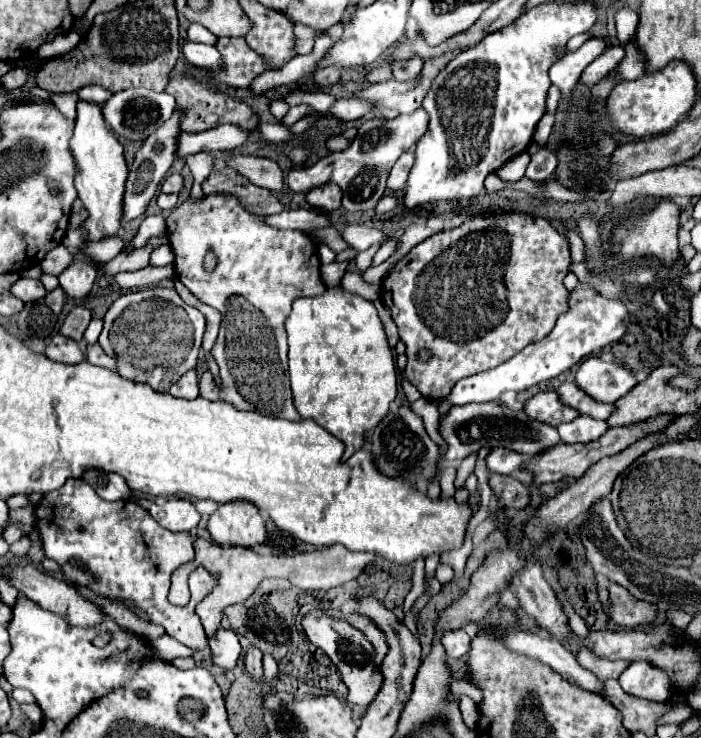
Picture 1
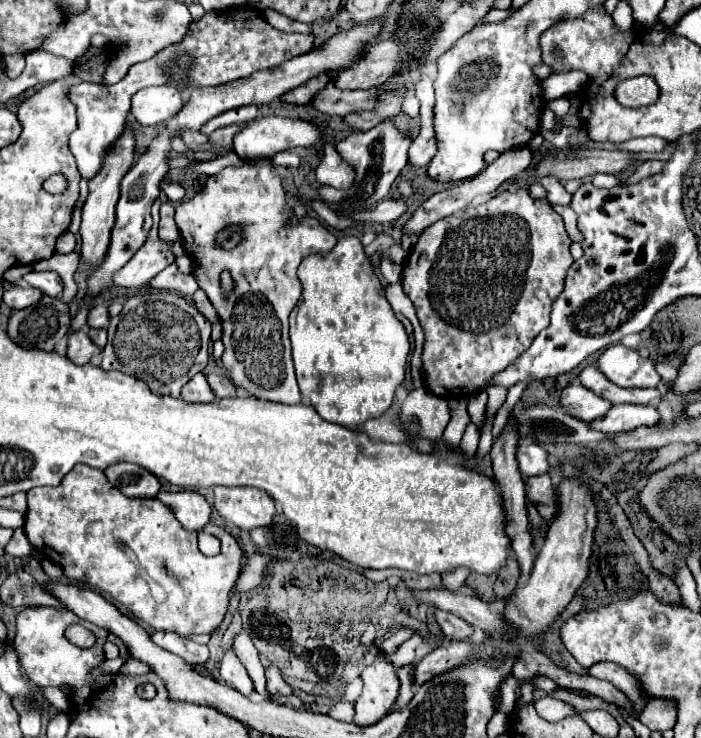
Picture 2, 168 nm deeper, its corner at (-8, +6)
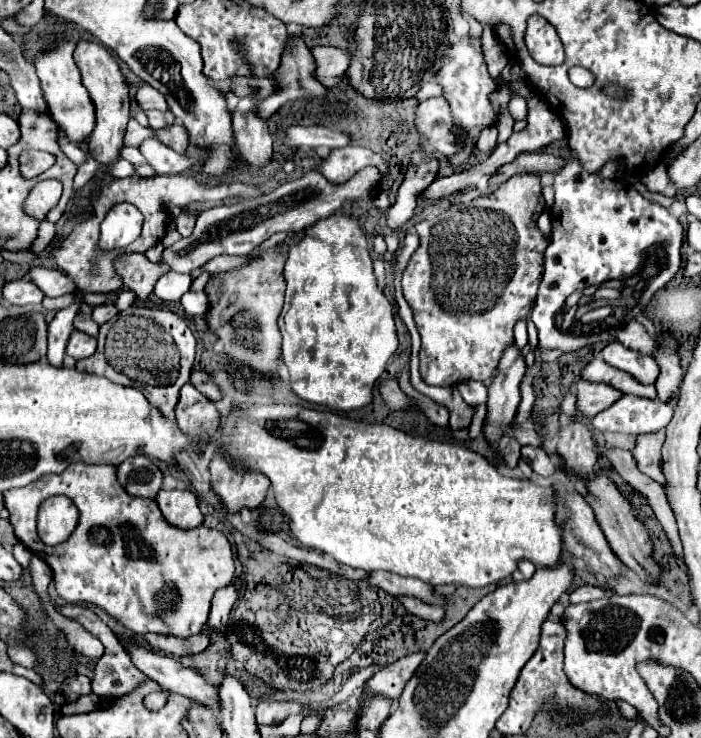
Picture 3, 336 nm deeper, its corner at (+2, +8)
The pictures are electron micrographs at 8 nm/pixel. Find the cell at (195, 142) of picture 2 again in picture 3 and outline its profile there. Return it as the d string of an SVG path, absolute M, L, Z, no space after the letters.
M148 110L146 116L148 116L148 120L150 120L150 126L156 128L156 130L160 130L160 128L168 128L168 126L174 124L174 114L170 114L170 110L168 110L168 112Z

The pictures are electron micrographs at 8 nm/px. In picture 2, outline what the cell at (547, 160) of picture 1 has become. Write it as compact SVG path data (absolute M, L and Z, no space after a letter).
M544 178L544 180L540 180L540 184L544 186L544 190L546 190L546 200L550 202L550 204L562 204L562 206L568 206L570 204L570 194L564 190L564 186L562 186L562 182L558 182L556 178Z

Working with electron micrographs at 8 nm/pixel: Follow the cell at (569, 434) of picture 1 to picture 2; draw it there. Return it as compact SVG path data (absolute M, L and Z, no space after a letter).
M616 404L608 410L606 416L594 420L590 426L608 434L628 434L640 426L656 426L660 414L654 406L640 404Z

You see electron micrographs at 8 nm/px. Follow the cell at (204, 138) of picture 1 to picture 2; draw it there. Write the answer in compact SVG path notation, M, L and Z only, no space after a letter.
M272 116L272 118L260 118L244 124L242 132L234 136L234 150L240 154L240 158L258 158L258 156L274 156L284 150L316 146L318 142L322 142L322 132L318 130L316 124Z

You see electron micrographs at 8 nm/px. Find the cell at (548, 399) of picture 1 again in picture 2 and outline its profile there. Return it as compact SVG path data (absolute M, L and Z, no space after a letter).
M574 380L570 386L566 386L562 390L560 404L584 422L598 420L612 408L612 404L608 400L604 400L602 396L596 396L592 390L584 388L578 380Z

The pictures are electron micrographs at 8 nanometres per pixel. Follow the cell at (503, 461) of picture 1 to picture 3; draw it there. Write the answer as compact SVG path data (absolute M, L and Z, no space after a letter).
M522 446L522 460L526 460L532 466L532 470L540 476L552 476L556 472L556 466L542 448Z

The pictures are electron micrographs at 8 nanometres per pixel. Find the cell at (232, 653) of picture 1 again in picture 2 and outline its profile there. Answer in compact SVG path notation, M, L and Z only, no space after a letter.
M226 650L222 656L222 666L220 666L220 676L226 684L230 684L232 688L236 688L240 694L244 696L252 696L254 694L254 686L252 680L246 672L246 668L242 666L242 662L236 658L234 650Z

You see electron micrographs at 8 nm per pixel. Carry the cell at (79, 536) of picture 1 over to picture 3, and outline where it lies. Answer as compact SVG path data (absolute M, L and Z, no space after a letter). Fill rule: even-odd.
M74 462L62 474L46 476L42 482L32 482L24 488L4 492L4 506L10 512L10 522L18 540L38 558L42 558L54 572L54 584L58 594L66 602L92 602L104 608L110 616L118 618L126 628L136 634L172 634L178 638L194 636L208 622L210 602L216 590L226 588L234 578L234 556L228 538L214 528L180 530L164 522L158 504L148 498L134 498L118 486L114 478L114 466L96 466ZM50 496L68 496L80 512L80 520L70 538L58 546L46 546L36 532L36 518L40 504ZM164 598L178 598L170 606L162 604Z

